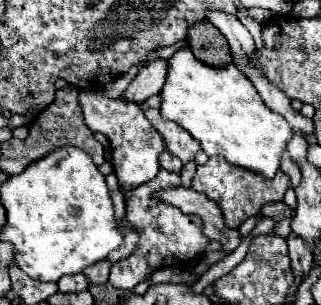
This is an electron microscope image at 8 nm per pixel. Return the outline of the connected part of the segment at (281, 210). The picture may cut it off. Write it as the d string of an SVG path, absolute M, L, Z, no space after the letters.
M271 202L271 204L263 206L261 216L273 218L273 220L283 220L283 218L291 216L291 208L289 208L285 202Z

